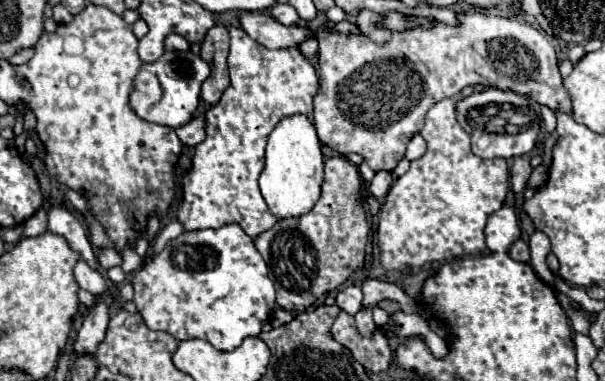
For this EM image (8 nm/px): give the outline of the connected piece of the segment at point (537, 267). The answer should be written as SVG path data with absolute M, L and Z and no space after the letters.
M536 230L530 240L530 252L532 252L532 260L530 260L530 266L534 268L534 272L550 286L554 286L554 274L550 272L550 268L546 266L546 256L550 252L550 240L548 236L544 236L544 232Z

